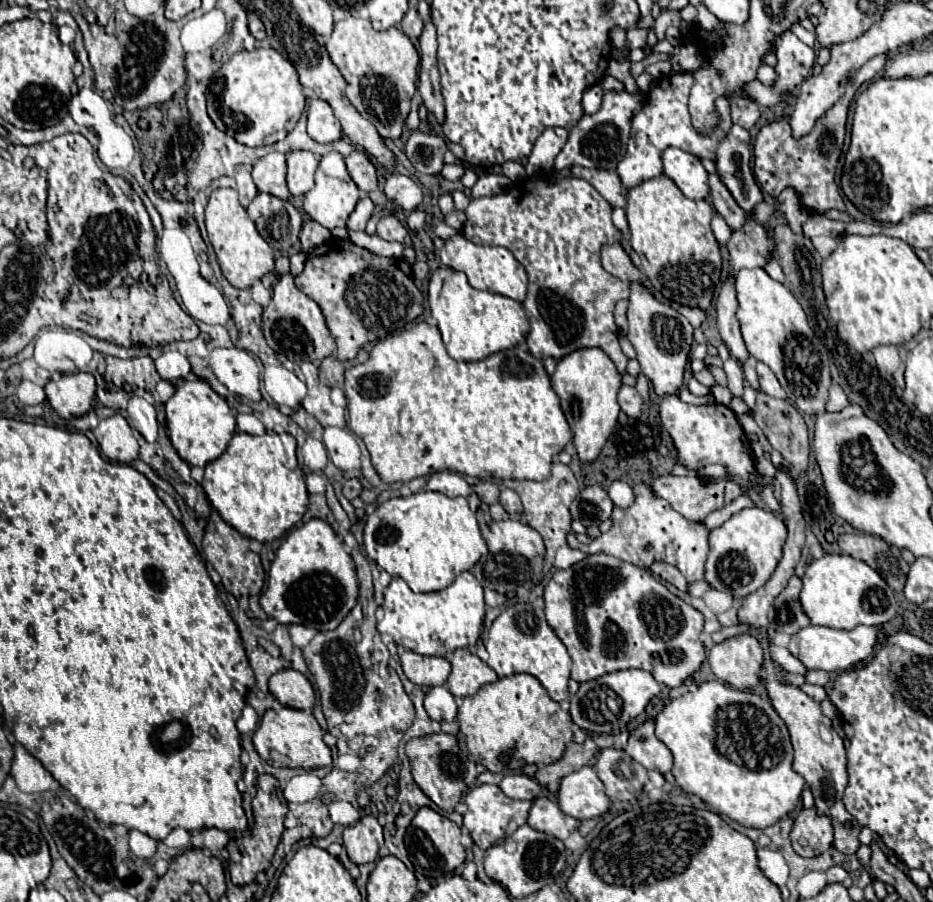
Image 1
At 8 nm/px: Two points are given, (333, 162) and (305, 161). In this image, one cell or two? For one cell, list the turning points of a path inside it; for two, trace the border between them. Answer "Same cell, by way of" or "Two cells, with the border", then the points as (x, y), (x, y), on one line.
Two cells, with the border (301, 198), (305, 196), (305, 194), (308, 191), (310, 191), (312, 187), (314, 187), (315, 172), (318, 168), (318, 165), (320, 164), (320, 159)

